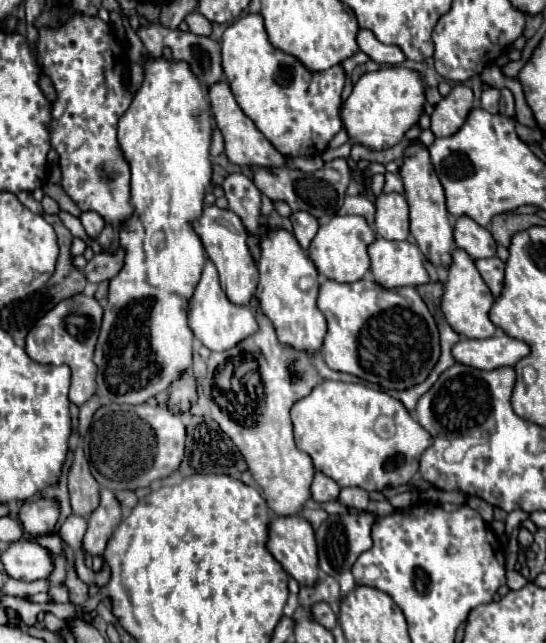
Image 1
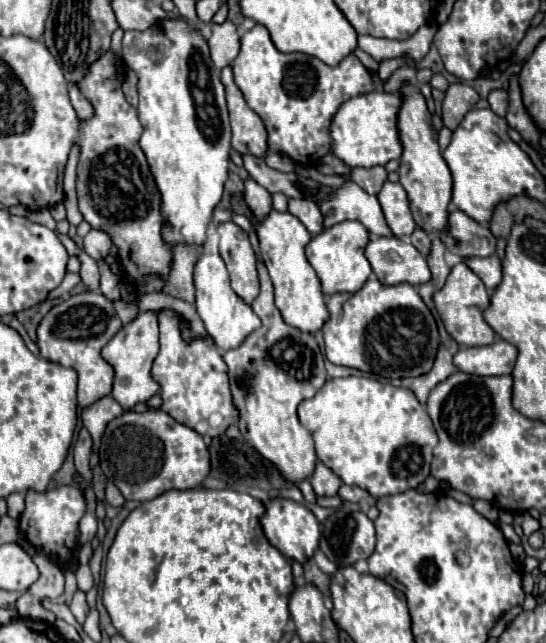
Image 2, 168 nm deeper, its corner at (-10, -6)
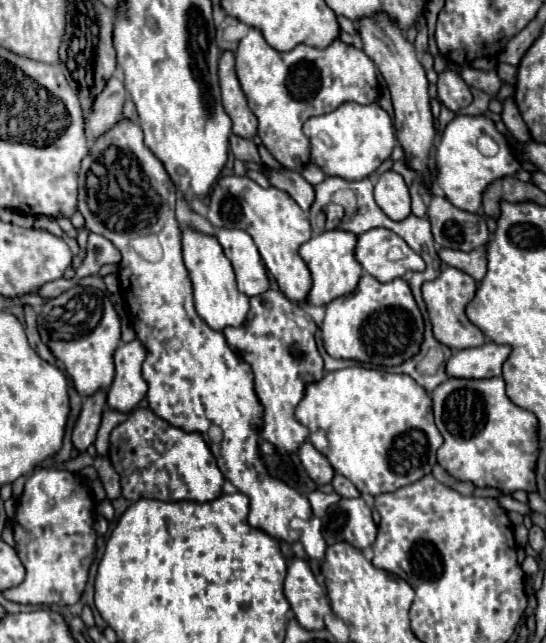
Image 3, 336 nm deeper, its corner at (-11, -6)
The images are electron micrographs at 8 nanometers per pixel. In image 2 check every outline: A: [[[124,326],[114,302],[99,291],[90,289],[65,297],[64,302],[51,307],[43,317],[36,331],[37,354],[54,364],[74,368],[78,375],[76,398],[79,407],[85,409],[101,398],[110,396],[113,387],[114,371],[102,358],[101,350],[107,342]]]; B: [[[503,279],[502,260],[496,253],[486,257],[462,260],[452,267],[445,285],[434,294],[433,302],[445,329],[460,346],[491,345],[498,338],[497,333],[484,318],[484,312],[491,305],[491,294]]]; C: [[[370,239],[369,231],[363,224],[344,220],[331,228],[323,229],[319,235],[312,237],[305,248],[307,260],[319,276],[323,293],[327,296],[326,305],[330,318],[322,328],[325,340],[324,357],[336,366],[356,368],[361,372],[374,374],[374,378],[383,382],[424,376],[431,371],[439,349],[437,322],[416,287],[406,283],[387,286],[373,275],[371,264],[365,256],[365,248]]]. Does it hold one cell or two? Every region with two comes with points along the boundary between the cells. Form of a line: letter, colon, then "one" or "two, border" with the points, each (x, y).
A: one
B: two, border (465, 260), (466, 265), (491, 293)
C: two, border (372, 273), (356, 291), (336, 292), (327, 296)

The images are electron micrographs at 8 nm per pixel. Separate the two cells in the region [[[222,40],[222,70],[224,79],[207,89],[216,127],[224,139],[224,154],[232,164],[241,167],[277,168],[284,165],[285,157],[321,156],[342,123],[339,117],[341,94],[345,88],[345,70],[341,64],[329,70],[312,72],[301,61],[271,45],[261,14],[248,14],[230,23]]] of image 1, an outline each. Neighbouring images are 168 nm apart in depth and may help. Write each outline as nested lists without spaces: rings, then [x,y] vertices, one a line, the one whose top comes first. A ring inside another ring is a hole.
[[[259,13],[232,21],[224,32],[219,42],[222,70],[241,110],[282,156],[321,156],[342,128],[339,111],[347,80],[343,66],[312,72],[295,56],[271,45]]]
[[[226,79],[216,82],[207,89],[207,99],[210,101],[216,127],[221,131],[224,139],[224,154],[232,164],[241,167],[277,168],[284,165],[285,157],[274,148],[265,135],[257,129],[253,120],[241,110]]]

